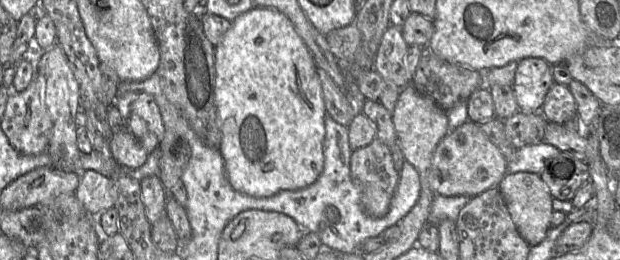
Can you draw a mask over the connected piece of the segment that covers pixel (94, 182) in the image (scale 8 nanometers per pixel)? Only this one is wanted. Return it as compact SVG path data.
M93 170L81 173L75 195L86 211L92 215L100 215L114 207L117 199L116 187L112 179Z

